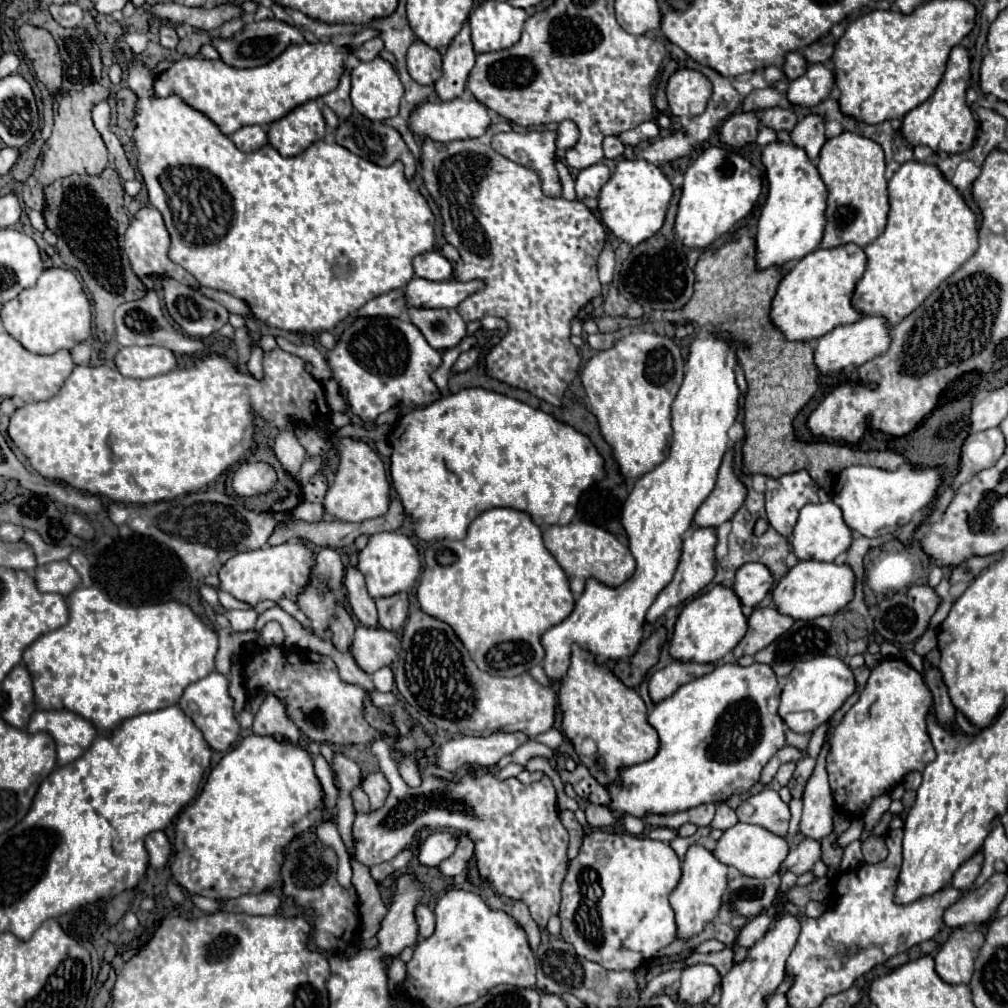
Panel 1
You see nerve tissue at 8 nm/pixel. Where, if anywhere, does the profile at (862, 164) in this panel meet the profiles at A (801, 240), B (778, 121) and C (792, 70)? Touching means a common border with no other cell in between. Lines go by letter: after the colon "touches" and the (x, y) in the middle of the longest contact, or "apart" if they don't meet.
A: touches (826, 201)
B: apart
C: apart

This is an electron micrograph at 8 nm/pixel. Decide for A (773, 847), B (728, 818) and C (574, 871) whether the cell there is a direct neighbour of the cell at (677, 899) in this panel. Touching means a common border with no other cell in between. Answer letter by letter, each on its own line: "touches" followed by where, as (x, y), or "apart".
A: touches (719, 859)
B: apart
C: touches (669, 901)

